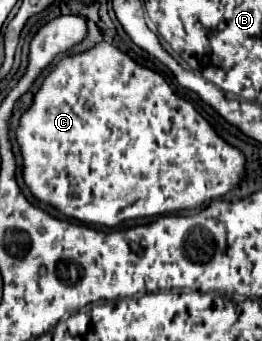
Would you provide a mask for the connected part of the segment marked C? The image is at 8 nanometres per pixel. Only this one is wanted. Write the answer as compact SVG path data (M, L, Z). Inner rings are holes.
M96 42L92 48L78 52L78 54L66 54L62 60L54 64L54 68L46 74L42 86L32 98L32 106L20 116L18 126L16 126L16 142L22 154L22 178L24 184L28 186L30 194L38 202L46 202L54 206L62 216L70 220L78 220L82 224L94 224L94 226L106 226L106 228L116 228L128 220L142 220L142 218L156 218L156 216L166 216L182 210L194 210L200 208L202 204L222 198L230 190L238 188L246 176L246 156L230 146L226 140L222 140L216 130L210 126L210 122L196 112L196 108L180 98L178 94L172 92L172 88L157 71L146 68L132 60L126 52L116 48L110 42Z

